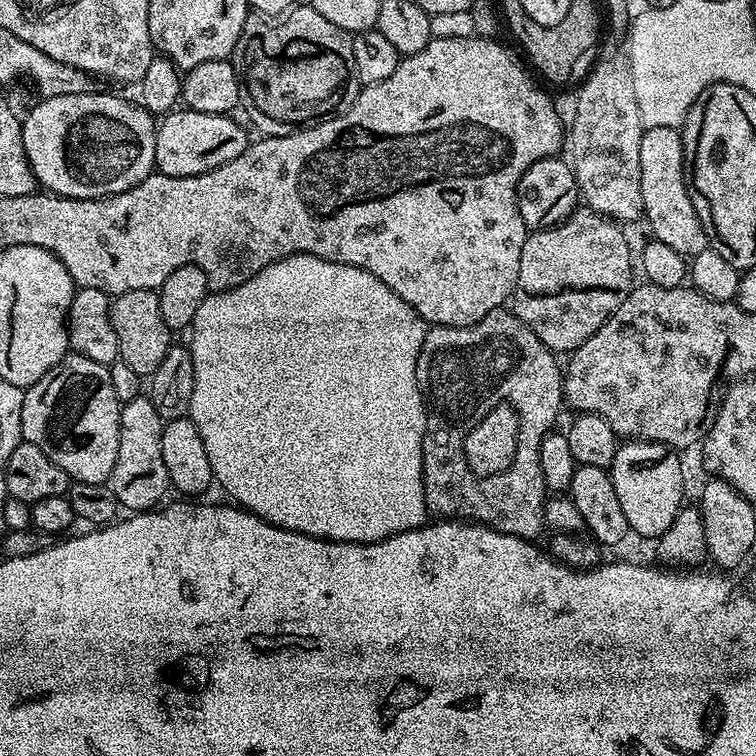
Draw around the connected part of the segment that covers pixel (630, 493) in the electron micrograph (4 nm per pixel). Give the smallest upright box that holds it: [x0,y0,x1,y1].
[611,438,685,538]

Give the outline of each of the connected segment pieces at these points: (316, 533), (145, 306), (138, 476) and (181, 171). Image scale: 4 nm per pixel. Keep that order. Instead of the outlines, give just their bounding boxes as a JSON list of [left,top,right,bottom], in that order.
[[186,254,430,544],[110,288,174,378],[111,394,170,513],[156,110,250,176]]

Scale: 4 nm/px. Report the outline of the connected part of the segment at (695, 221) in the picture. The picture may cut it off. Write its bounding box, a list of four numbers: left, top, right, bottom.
[639,126,710,258]

